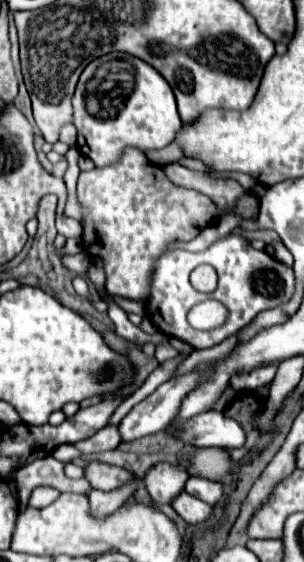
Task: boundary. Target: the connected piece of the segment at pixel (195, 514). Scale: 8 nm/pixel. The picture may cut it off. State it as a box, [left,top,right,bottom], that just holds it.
[172,493,212,525]

